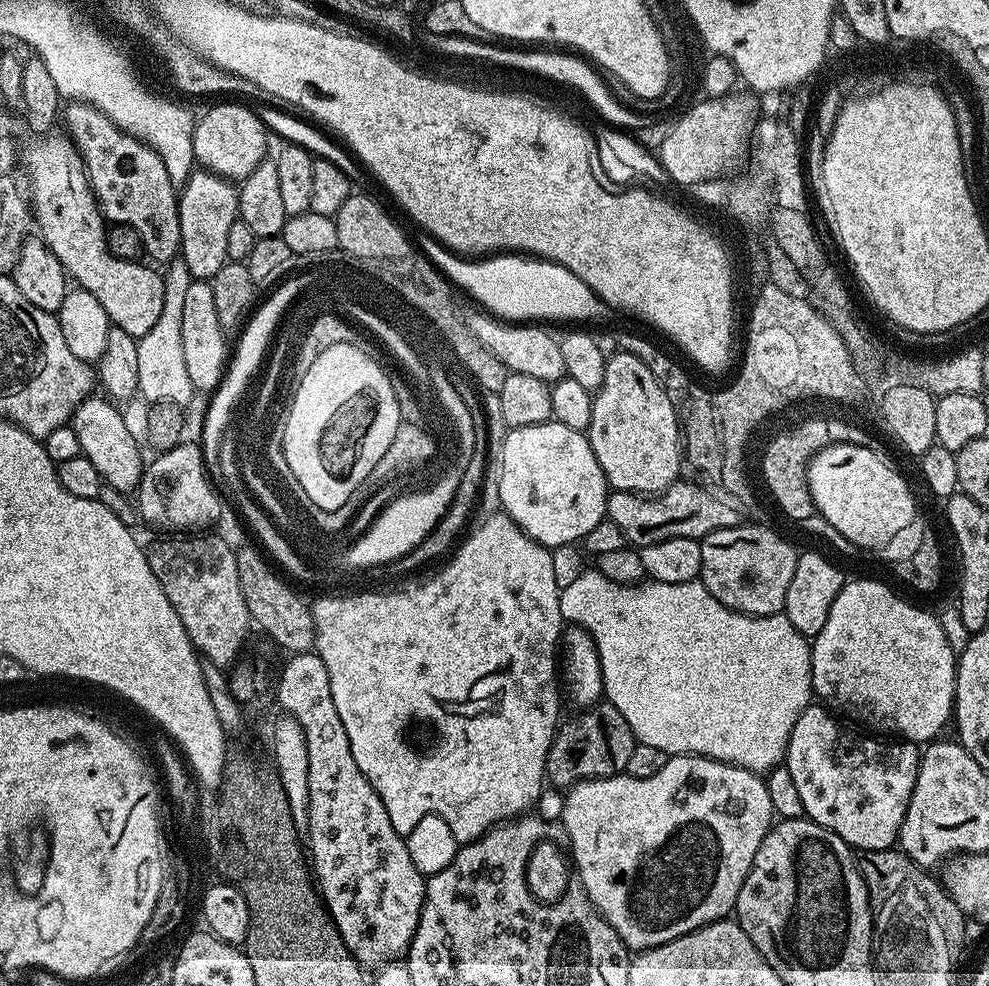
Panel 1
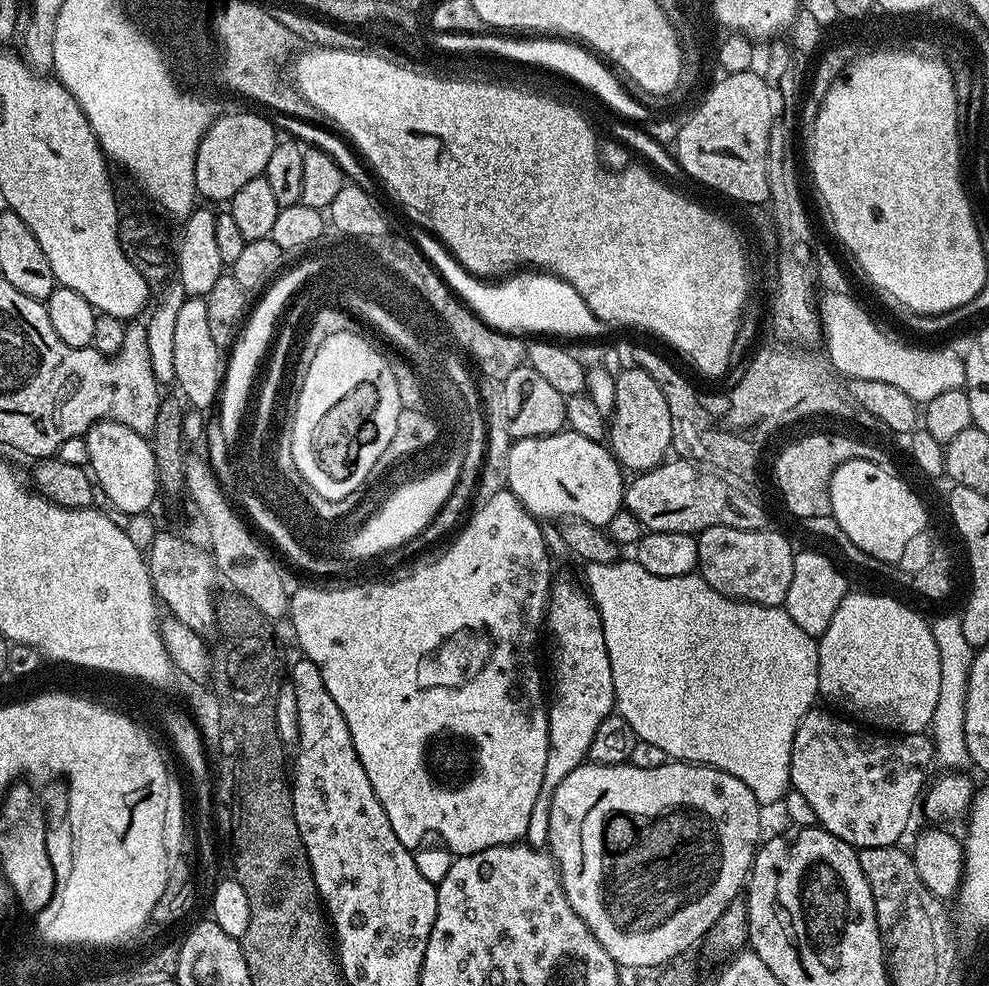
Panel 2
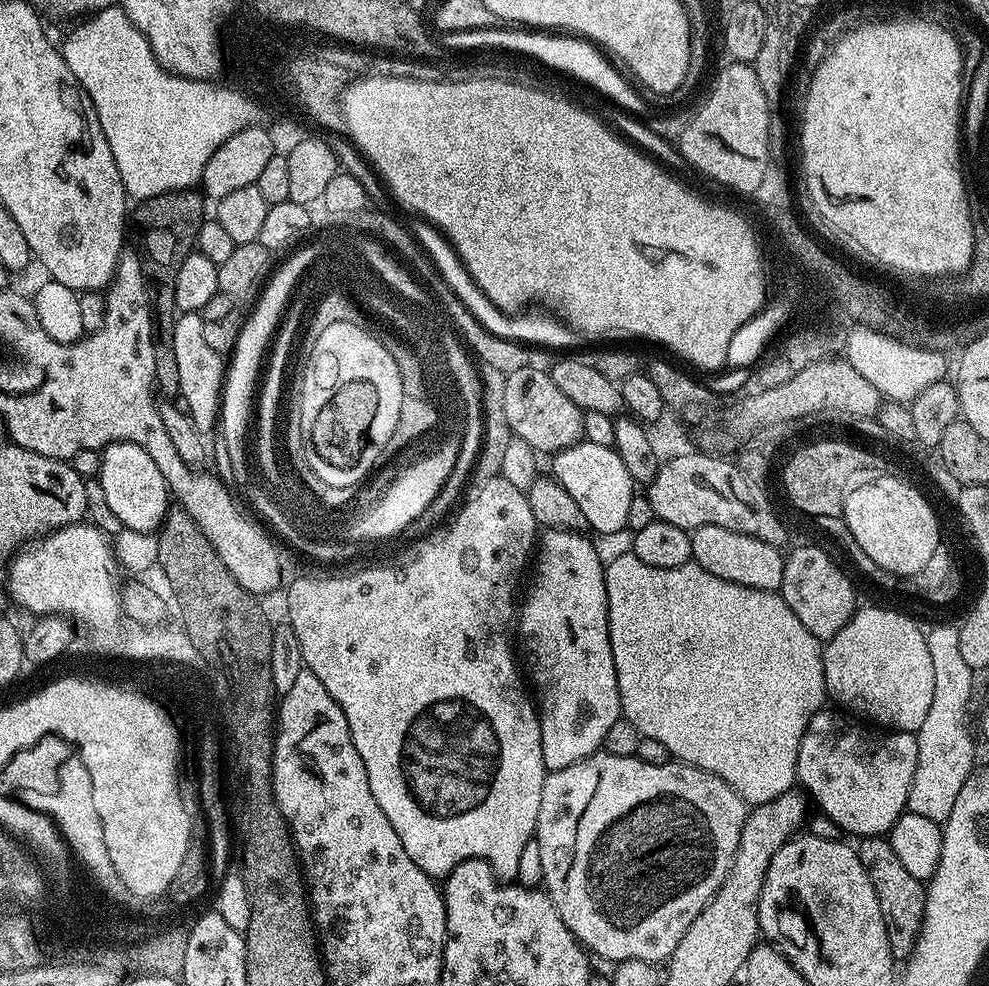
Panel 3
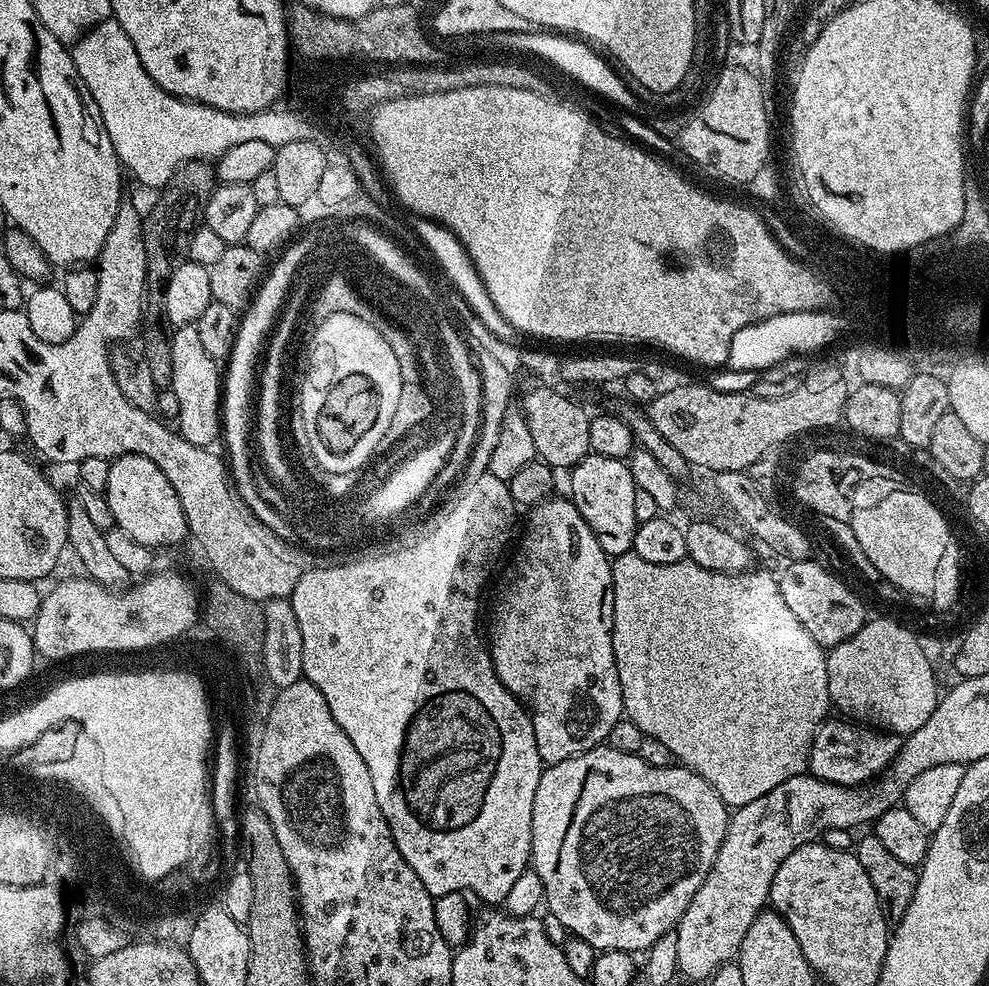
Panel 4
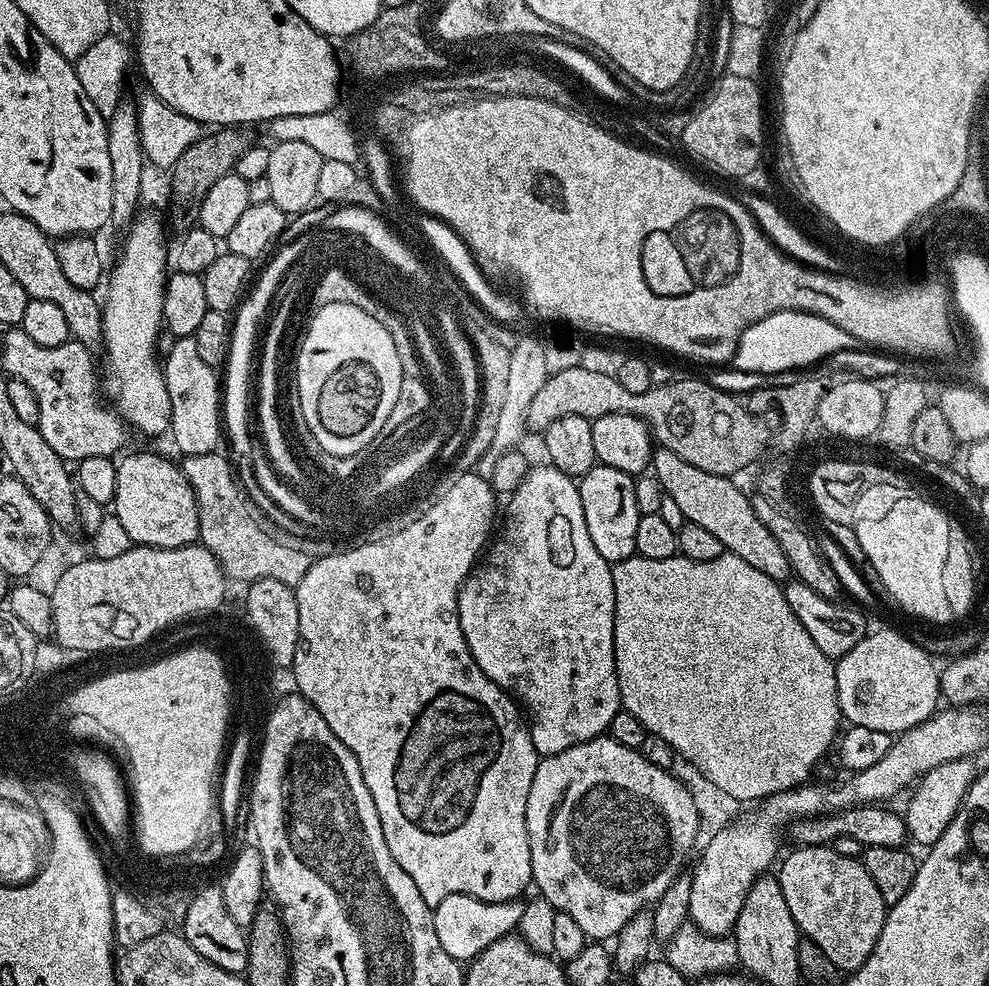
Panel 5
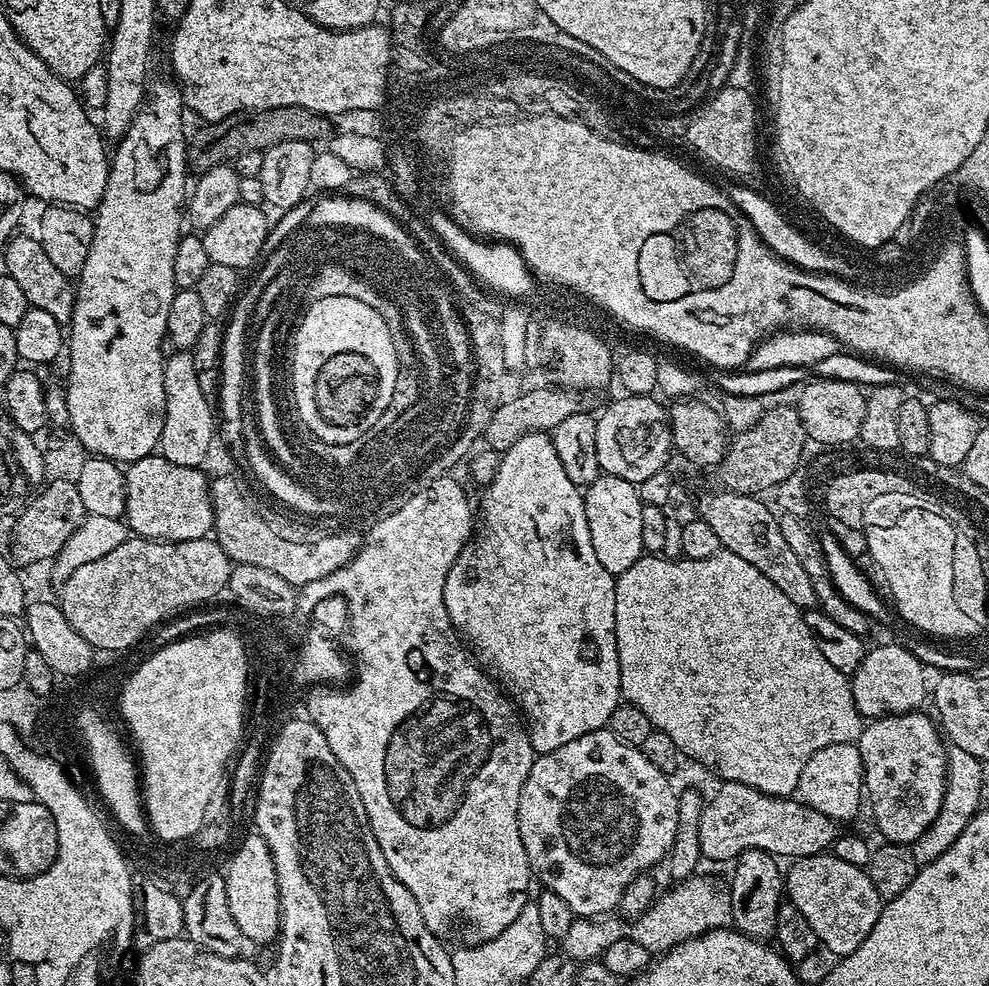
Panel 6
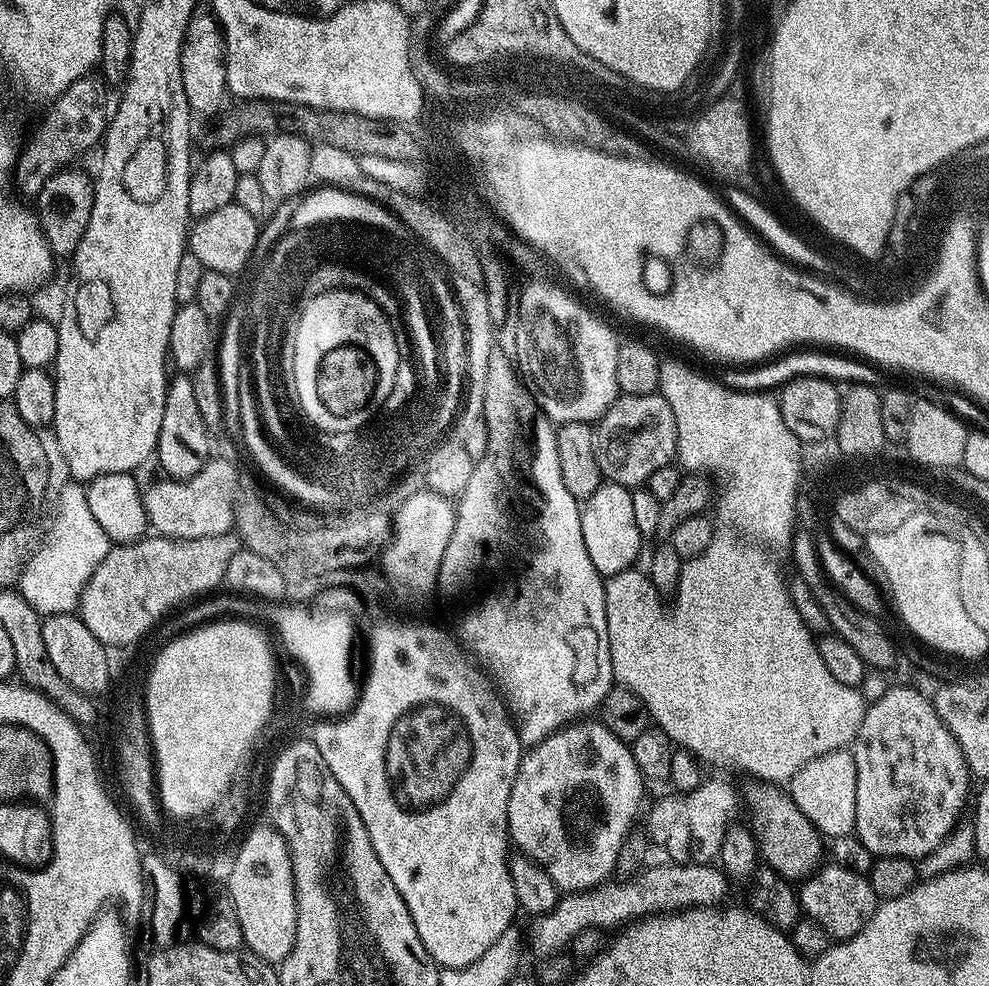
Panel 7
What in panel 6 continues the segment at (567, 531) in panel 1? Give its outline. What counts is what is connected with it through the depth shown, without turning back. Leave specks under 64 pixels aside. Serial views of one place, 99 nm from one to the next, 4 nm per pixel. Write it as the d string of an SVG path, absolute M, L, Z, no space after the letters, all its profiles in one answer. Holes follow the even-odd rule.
M602 474L593 484L588 485L583 498L586 526L590 526L590 542L594 542L594 554L598 554L598 562L606 566L611 576L621 576L626 570L630 570L630 566L634 566L634 562L638 562L640 557L645 555L642 546L642 510L645 504L640 501L640 489L622 478Z

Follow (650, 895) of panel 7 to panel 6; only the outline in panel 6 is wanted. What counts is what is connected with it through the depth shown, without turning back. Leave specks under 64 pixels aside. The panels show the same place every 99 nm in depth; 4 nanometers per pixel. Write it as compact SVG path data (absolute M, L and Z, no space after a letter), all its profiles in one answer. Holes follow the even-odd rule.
M693 874L673 883L669 892L661 891L649 908L631 923L620 918L576 918L569 932L559 941L559 951L577 962L594 960L600 958L616 939L628 937L651 954L663 954L675 944L701 936L703 932L729 927L732 924L732 907L727 891L721 885L719 888L710 877L700 875Z

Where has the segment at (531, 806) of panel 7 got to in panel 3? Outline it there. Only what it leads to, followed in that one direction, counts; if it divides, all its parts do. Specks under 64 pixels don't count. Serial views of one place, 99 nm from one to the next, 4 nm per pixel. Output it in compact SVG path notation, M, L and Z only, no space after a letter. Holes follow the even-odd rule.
M607 750L595 752L582 762L574 762L574 766L566 766L566 770L548 772L542 786L542 806L538 806L538 822L534 843L542 853L543 887L548 897L554 902L562 922L576 935L577 941L593 957L601 956L604 960L619 962L621 960L667 961L668 957L682 942L682 934L690 930L690 922L702 914L702 910L714 898L714 894L722 886L722 882L730 874L730 866L734 862L734 854L738 854L738 842L742 838L742 828L748 817L750 808L744 799L735 792L722 778L712 772L695 768L693 764L669 762L662 766L650 766L635 756L615 756Z

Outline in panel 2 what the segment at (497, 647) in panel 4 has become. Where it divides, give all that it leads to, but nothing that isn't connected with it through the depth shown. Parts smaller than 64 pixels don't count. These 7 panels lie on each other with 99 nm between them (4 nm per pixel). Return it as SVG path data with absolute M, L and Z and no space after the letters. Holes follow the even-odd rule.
M557 579L552 585L546 613L546 632L552 635L552 680L548 704L548 753L544 773L552 776L552 782L562 782L570 770L588 760L590 742L598 734L598 726L607 716L613 715L616 707L614 674L610 674L610 654L606 654L606 634L602 630L602 618L592 597L579 583Z

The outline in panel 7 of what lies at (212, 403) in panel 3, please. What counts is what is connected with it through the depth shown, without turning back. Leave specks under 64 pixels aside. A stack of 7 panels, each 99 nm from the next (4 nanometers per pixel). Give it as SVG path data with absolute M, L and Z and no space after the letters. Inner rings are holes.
M173 375L168 381L166 406L162 410L162 430L158 434L154 453L155 459L160 459L160 468L164 471L161 473L173 480L189 480L198 474L198 470L202 470L202 466L210 459L208 436L210 429L203 424L201 411L198 410L191 375Z

